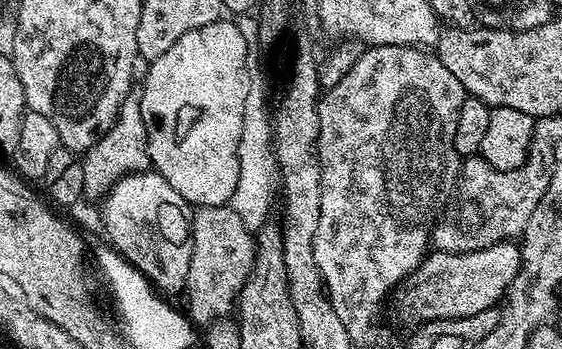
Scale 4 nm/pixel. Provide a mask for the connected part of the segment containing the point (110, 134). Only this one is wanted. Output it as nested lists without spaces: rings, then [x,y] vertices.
[[[131,92],[123,100],[117,118],[111,128],[80,159],[83,168],[83,184],[89,194],[104,195],[120,178],[128,174],[140,174],[150,169],[149,149],[147,148],[147,128],[143,124],[141,95]]]

